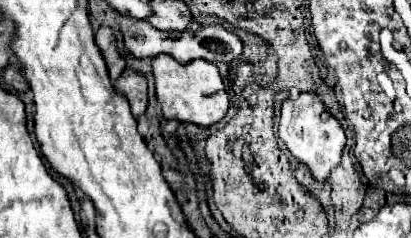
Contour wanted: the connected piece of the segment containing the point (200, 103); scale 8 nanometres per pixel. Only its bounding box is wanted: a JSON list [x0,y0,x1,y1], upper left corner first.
[153,54,229,126]

